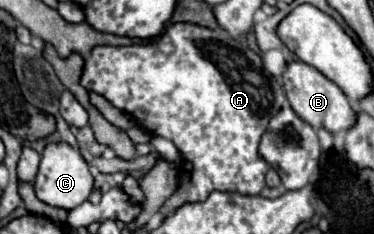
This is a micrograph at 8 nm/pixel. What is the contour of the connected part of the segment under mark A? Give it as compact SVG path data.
M170 24L158 38L132 46L96 46L86 58L82 72L82 84L86 90L104 96L118 110L128 114L136 126L152 136L172 140L182 156L178 190L160 208L162 218L178 210L188 202L204 202L210 192L238 192L260 194L266 186L264 176L268 162L258 154L258 144L268 128L272 116L282 108L286 94L282 82L278 84L270 76L256 52L238 38L230 38L222 28L204 28L198 24Z

